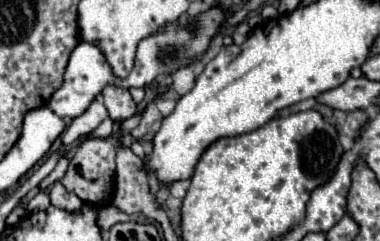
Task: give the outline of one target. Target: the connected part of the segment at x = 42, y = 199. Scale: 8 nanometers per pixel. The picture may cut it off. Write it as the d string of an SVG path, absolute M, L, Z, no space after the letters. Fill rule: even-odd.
M38 192L26 206L26 210L30 212L40 212L40 210L46 210L50 206L50 200L48 200L48 194L46 192Z

